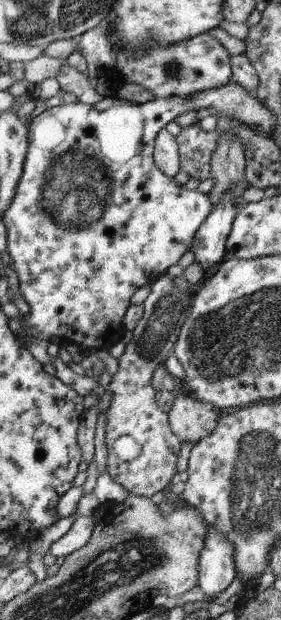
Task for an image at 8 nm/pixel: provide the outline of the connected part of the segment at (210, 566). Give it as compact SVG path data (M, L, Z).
M207 525L207 541L199 562L199 599L214 601L236 576L234 545L216 527Z

